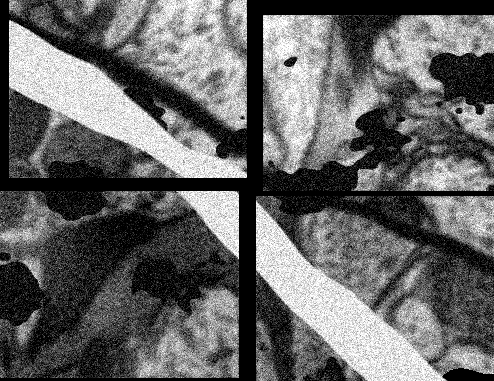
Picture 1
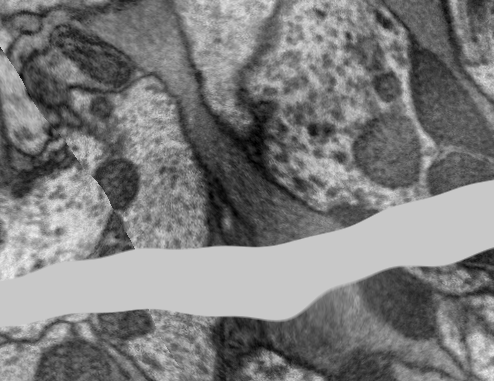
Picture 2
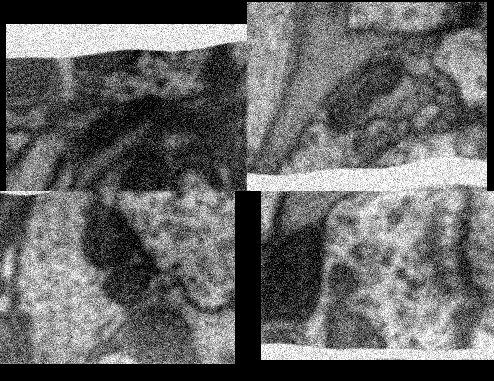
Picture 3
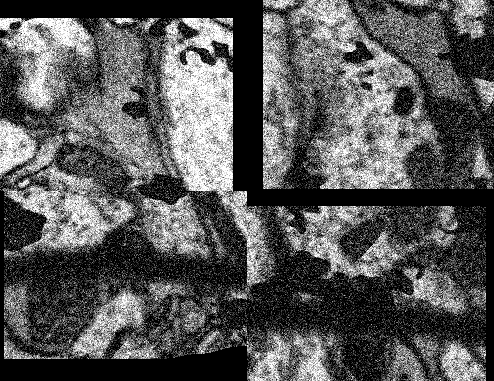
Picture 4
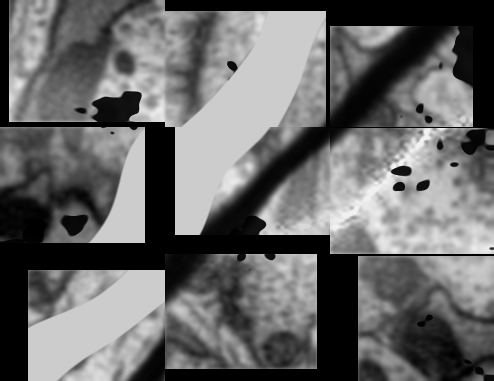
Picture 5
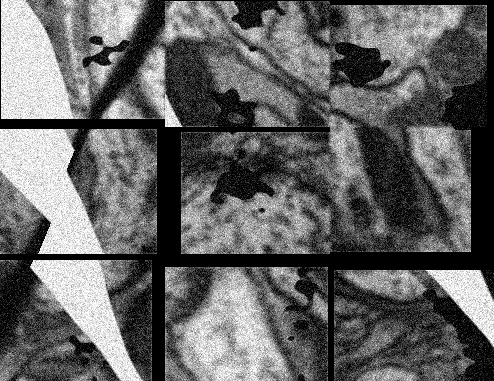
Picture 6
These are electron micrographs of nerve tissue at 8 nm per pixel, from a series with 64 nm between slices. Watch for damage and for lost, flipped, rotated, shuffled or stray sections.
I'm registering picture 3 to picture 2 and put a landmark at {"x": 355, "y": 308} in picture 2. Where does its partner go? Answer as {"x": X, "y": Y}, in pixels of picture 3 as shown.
{"x": 147, "y": 127}

